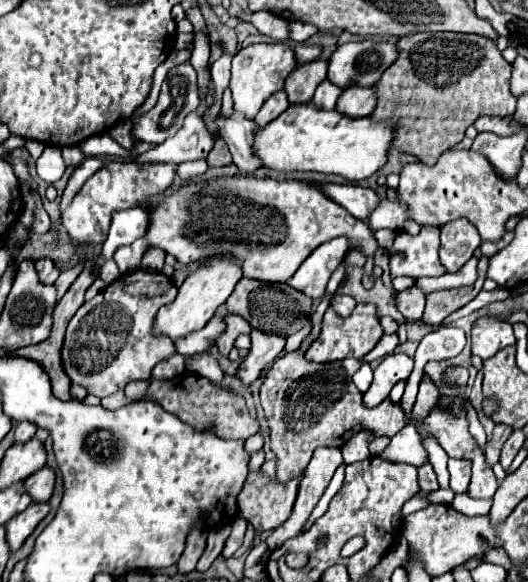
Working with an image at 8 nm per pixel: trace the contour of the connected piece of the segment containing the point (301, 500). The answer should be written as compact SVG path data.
M317 448L315 450L311 462L305 468L305 476L303 476L303 480L299 484L299 494L297 494L291 516L279 528L275 528L271 532L271 536L267 538L269 550L275 550L285 540L289 540L293 536L299 536L305 520L313 512L315 504L319 502L319 498L327 490L335 470L341 464L343 464L343 458L341 458L339 448Z

